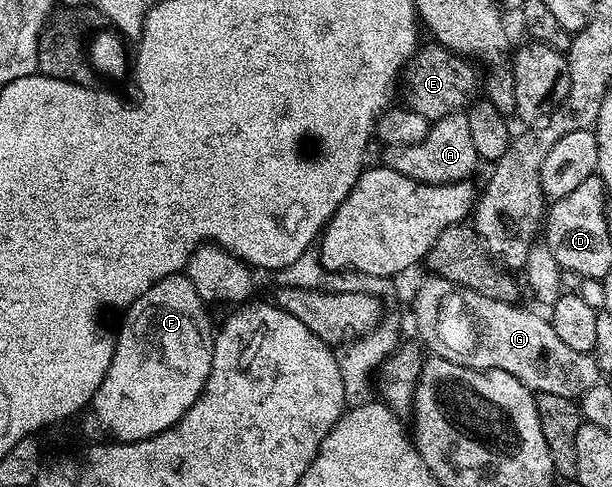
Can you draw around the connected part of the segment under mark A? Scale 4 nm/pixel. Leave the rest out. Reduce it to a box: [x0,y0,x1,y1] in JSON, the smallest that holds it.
[380,111,479,184]

